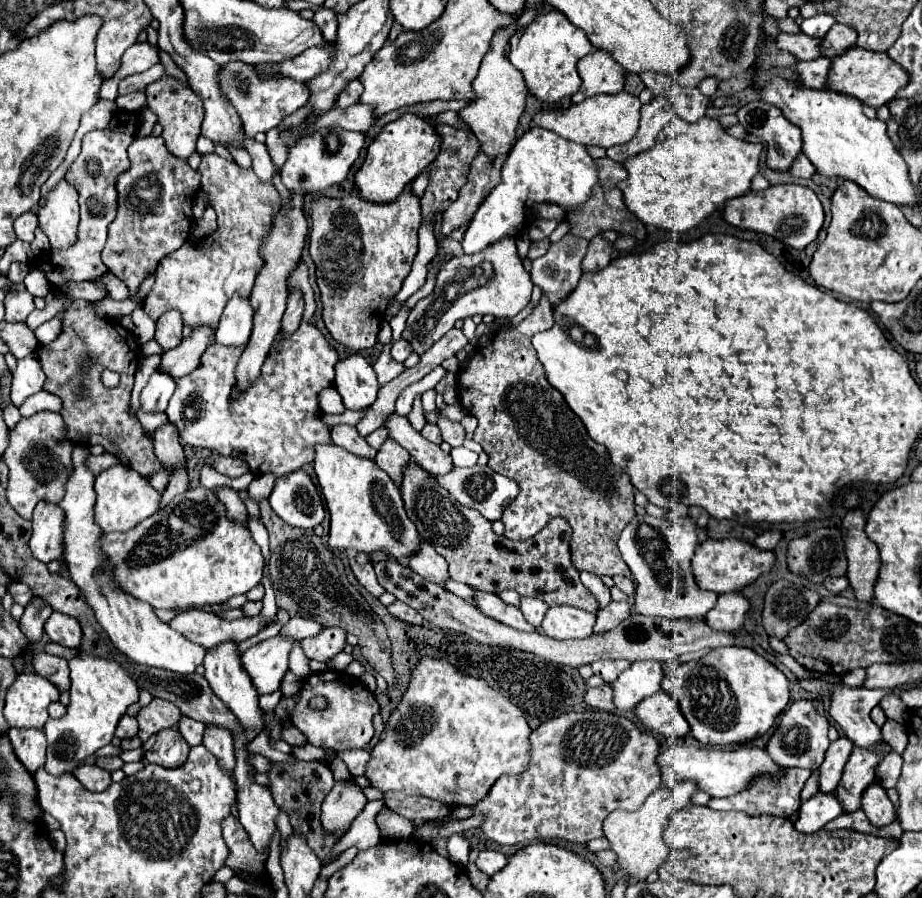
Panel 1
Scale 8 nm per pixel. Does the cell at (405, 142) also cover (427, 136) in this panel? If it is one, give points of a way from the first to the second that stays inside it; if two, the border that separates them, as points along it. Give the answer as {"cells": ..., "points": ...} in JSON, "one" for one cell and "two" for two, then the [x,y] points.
{"cells":"one","points":[[416,137]]}

